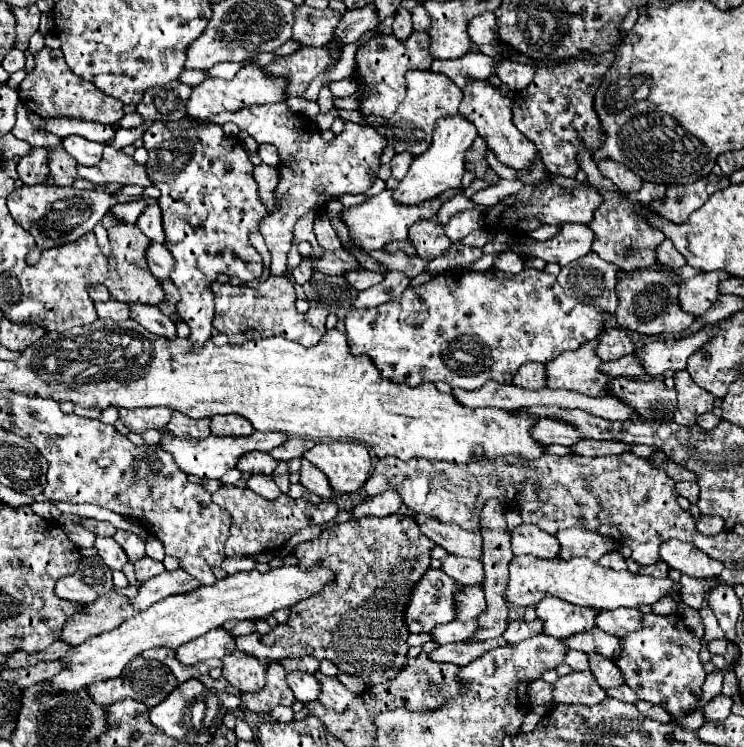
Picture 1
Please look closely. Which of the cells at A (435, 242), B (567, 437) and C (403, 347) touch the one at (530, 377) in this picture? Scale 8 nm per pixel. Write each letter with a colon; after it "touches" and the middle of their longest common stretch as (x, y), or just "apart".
A: apart
B: apart
C: touches (522, 365)

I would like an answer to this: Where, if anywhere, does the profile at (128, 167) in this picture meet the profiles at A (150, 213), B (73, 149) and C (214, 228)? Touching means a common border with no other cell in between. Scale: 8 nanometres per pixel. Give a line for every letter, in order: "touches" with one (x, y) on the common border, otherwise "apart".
A: apart
B: touches (94, 163)
C: touches (147, 174)

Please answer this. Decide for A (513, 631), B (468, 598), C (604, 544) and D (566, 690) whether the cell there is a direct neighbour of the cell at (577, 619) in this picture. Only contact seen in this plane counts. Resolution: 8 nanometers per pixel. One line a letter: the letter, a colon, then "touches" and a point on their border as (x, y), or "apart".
A: touches (542, 623)
B: apart
C: apart
D: apart

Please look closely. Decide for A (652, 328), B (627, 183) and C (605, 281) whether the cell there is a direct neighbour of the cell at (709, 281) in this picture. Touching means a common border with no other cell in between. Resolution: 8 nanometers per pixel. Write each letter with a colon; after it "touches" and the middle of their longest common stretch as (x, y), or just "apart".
A: touches (680, 305)
B: apart
C: apart

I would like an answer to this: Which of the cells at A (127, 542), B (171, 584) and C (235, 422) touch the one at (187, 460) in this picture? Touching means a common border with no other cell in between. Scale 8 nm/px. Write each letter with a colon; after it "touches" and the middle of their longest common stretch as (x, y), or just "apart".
A: apart
B: apart
C: touches (232, 436)

